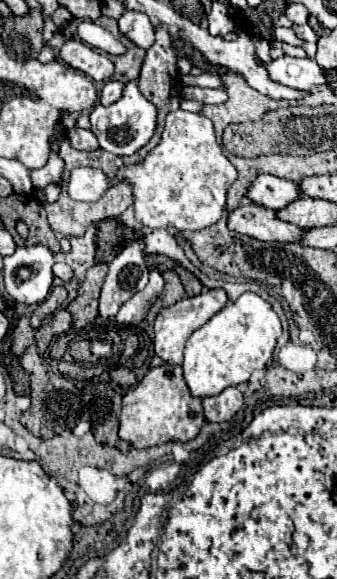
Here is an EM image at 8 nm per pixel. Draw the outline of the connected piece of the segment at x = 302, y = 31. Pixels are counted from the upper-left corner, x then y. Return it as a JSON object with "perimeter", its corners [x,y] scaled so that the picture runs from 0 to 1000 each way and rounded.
{"perimeter":[[[902,40],[902,43],[866,43],[866,50],[872,50],[878,64],[896,67],[896,71],[920,71],[920,74],[938,74],[944,71],[938,57],[926,54],[926,47],[914,40]]]}

